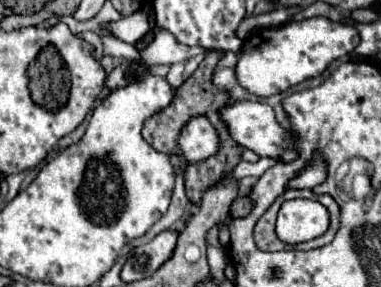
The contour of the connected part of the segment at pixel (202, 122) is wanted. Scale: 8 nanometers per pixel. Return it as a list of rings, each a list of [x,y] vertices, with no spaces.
[[[197,115],[181,129],[177,145],[179,157],[185,163],[199,163],[217,153],[219,133],[205,115]]]

